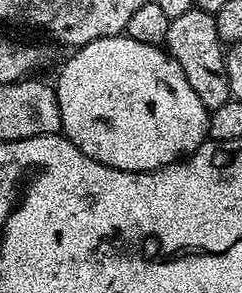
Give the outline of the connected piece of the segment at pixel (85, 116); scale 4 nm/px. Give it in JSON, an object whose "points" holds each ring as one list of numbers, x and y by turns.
{"points":[[120,36,93,40,93,44,80,46,72,54,75,55,64,64,63,71,59,74,59,82,54,83,55,95,61,104,61,124,63,125,61,133,77,149,85,152,85,156,89,156,109,168,117,168,125,172,145,172,146,170,159,170,163,166,178,162,190,156,198,146,202,146,204,142,208,141,207,116,209,111,205,108,205,104,201,104,197,92,193,92,189,80,185,80,185,72,181,72,181,64,177,64,177,60,173,60,166,49,143,44,126,36]]}

